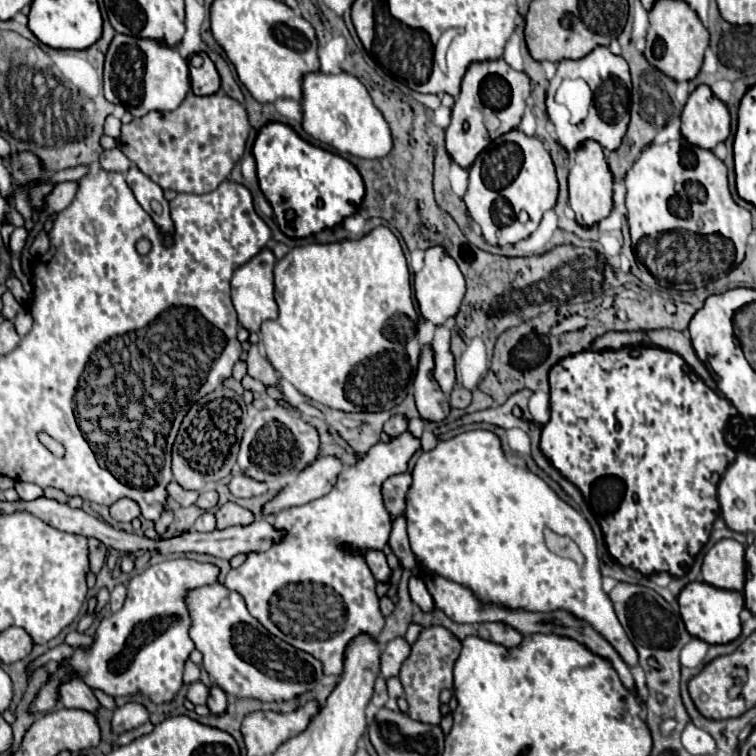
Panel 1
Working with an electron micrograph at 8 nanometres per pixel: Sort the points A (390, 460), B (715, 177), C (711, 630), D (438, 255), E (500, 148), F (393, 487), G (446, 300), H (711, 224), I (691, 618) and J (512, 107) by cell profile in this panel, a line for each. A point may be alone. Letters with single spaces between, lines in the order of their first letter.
A
B H
C I
D G
E
F
J

